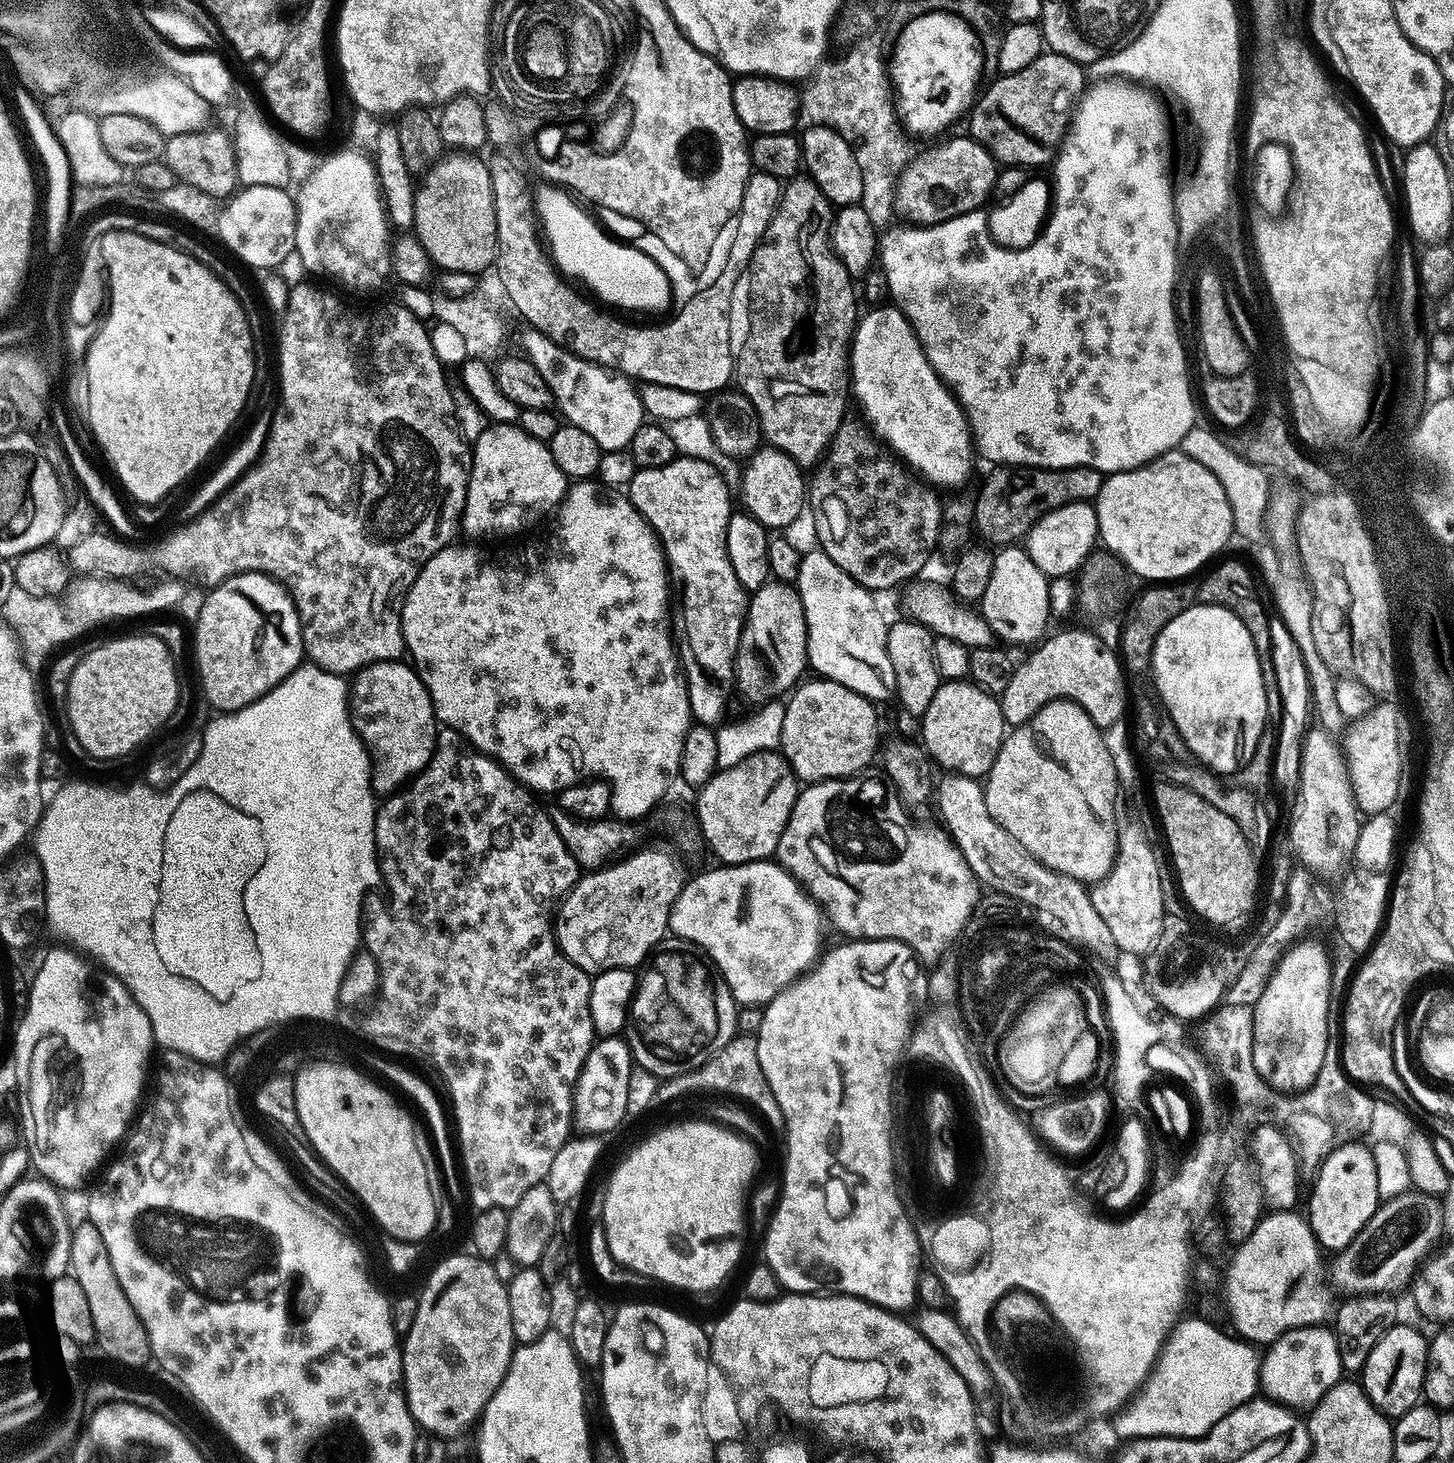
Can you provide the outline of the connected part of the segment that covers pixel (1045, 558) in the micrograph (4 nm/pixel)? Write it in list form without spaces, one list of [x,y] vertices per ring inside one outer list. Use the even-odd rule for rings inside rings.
[[[1074,502],[1058,506],[1058,510],[1050,510],[1038,518],[1038,522],[1034,522],[1026,537],[1026,551],[1034,566],[1038,566],[1045,576],[1072,576],[1085,558],[1092,555],[1099,534],[1095,507],[1091,503]]]

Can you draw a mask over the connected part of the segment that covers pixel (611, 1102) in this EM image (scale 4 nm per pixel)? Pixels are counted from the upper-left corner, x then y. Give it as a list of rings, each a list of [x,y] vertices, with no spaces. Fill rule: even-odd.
[[[605,1036],[597,1039],[592,1045],[590,1054],[586,1058],[580,1077],[576,1080],[576,1095],[573,1097],[574,1124],[584,1134],[605,1134],[616,1127],[628,1116],[627,1095],[629,1093],[630,1074],[634,1067],[632,1050],[629,1041],[620,1036]]]

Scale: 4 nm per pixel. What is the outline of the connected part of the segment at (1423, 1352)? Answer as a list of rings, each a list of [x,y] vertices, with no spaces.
[[[1397,1322],[1370,1350],[1362,1373],[1364,1393],[1383,1416],[1395,1418],[1406,1414],[1415,1404],[1421,1403],[1424,1390],[1424,1375],[1428,1369],[1428,1346],[1430,1340],[1416,1328]]]

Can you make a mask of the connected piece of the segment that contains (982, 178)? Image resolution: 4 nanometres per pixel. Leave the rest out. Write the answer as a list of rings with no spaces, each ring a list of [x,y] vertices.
[[[967,135],[948,140],[938,148],[912,158],[895,188],[895,207],[920,226],[940,224],[985,207],[996,184],[998,162],[976,140]]]

